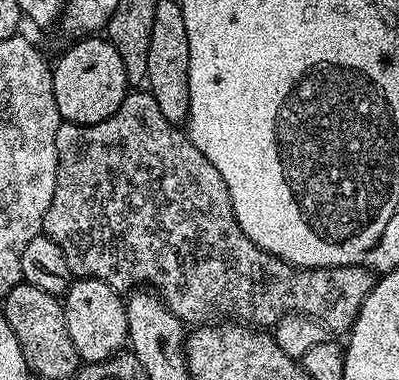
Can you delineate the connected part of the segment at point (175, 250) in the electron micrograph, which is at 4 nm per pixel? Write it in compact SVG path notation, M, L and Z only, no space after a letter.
M136 89L124 96L122 105L106 121L98 121L94 125L78 125L77 123L61 122L56 138L58 145L58 173L54 185L54 201L50 201L50 209L46 209L43 234L50 236L54 245L62 249L62 257L66 257L68 267L73 276L81 279L97 279L121 293L131 292L147 285L155 294L164 300L170 310L180 318L185 325L212 325L217 321L239 321L253 329L272 329L284 315L296 312L315 319L329 332L347 333L352 330L354 321L362 309L362 301L370 293L374 282L373 272L366 267L294 267L285 259L277 259L275 255L264 251L238 225L234 217L234 209L230 201L230 193L226 189L226 181L210 161L200 152L179 126L173 125L162 117L158 109L158 101L148 94L147 90Z

